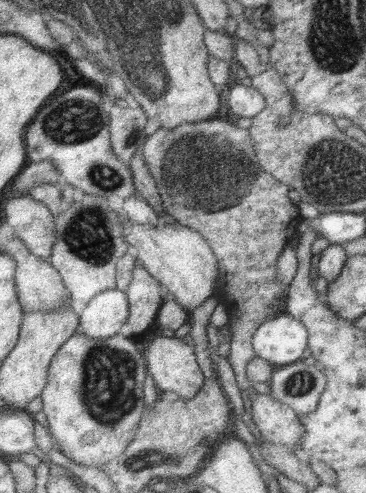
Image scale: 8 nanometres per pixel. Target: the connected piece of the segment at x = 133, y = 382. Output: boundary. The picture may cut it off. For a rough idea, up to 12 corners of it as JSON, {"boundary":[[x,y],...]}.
{"boundary":[[119,333],[69,337],[47,365],[57,449],[97,469],[145,409],[145,357]]}

